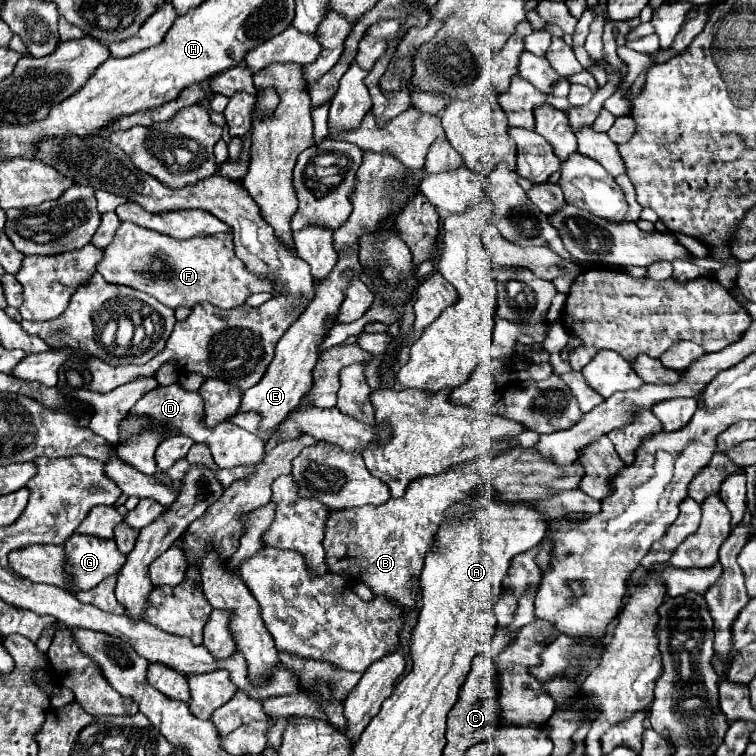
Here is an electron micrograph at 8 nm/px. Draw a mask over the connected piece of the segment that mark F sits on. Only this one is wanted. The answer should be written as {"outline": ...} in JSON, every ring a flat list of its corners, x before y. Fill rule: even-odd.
{"outline":[[120,222,114,240,104,248,104,258,96,270,108,282,142,290,168,308,192,308,202,302,216,304,218,308,234,308,244,304,246,296,254,292,270,292,272,296,284,294,276,280,262,280,262,276,254,276,254,272,250,272,242,260,236,258,230,232,204,238,174,240,172,236,140,228,134,222],[154,258,156,270,152,270]]}

